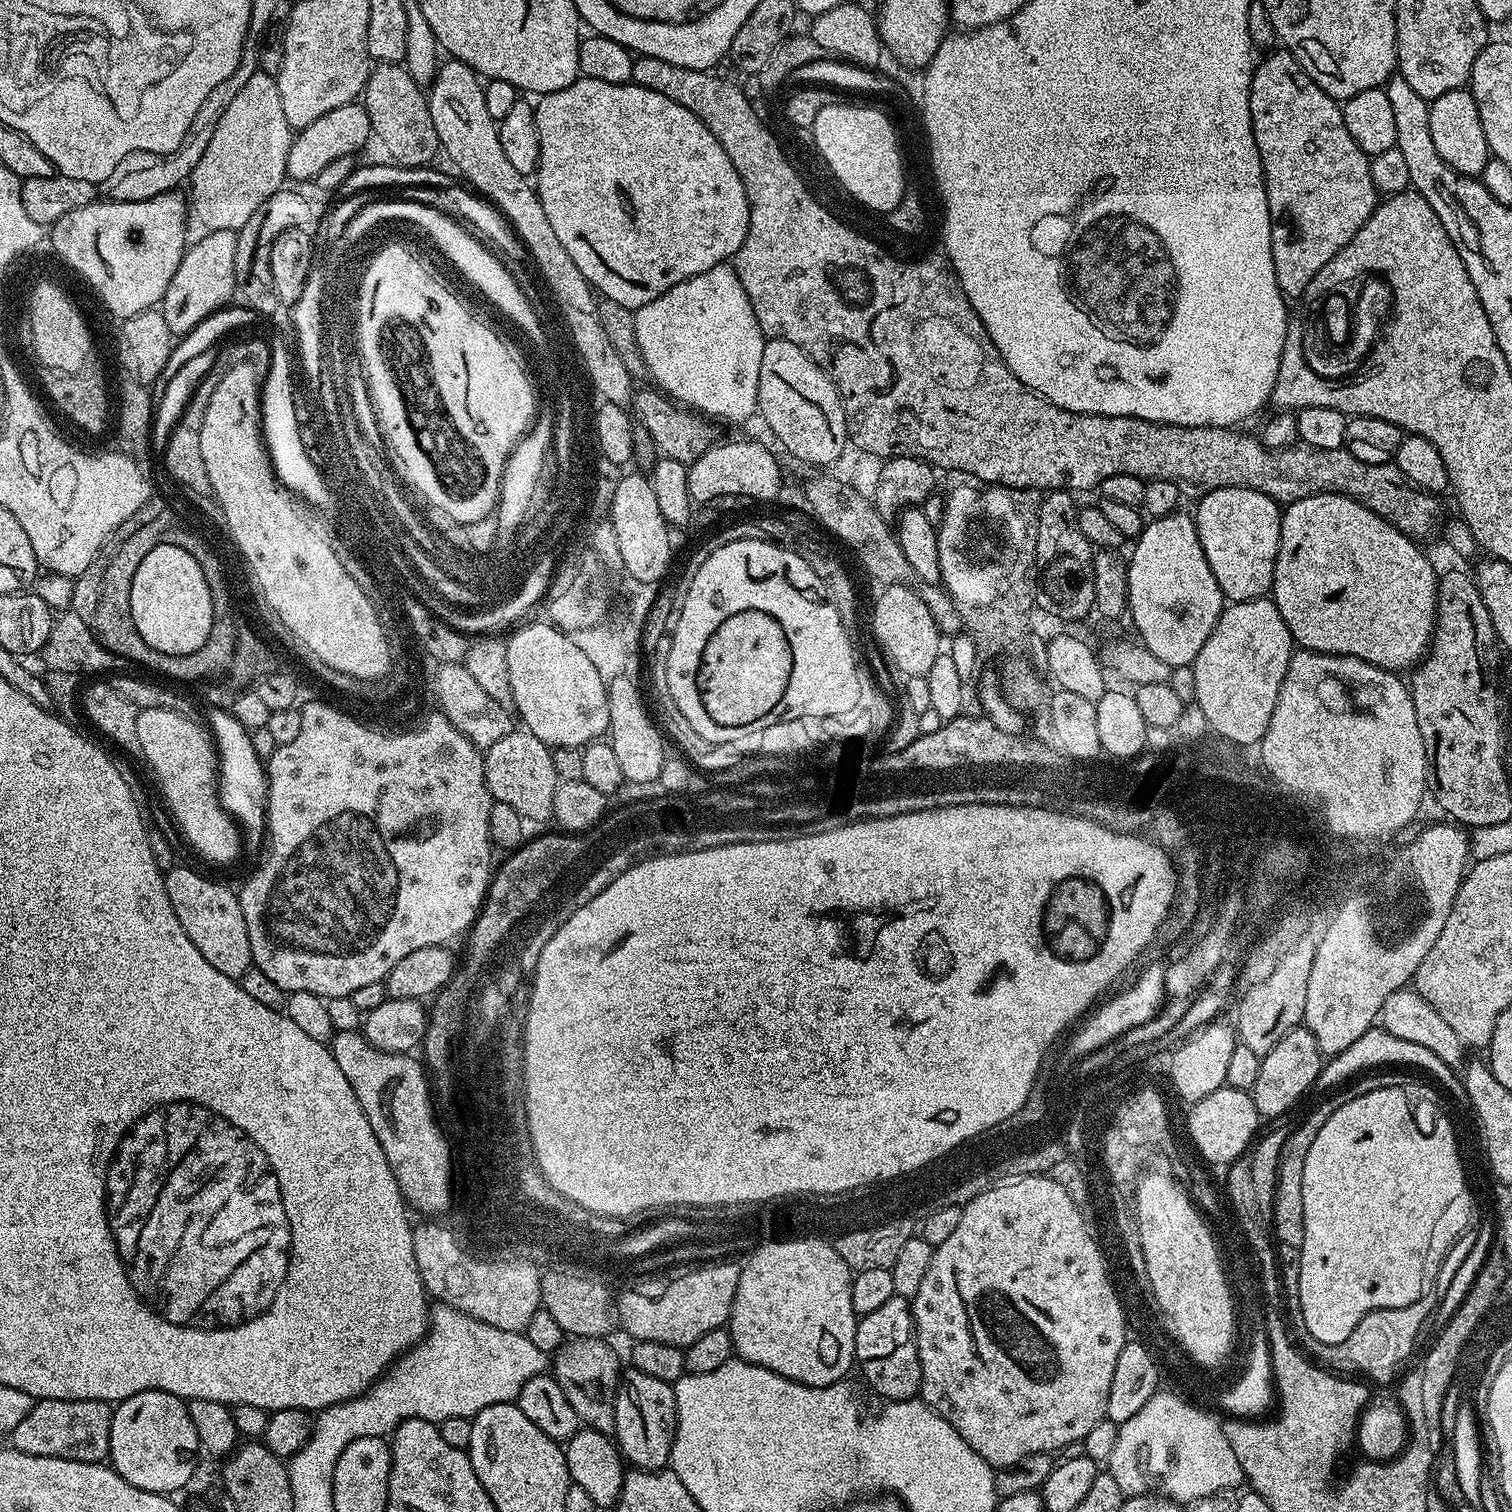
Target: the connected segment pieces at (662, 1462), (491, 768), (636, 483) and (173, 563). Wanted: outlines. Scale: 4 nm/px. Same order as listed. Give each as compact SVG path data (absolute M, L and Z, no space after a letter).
M635 1370L625 1371L616 1390L614 1418L615 1443L621 1457L633 1469L659 1472L669 1467L672 1444L676 1440L676 1389L673 1385Z
M513 730L506 734L506 738L498 738L494 746L486 749L483 757L486 786L495 803L514 806L517 814L528 822L553 819L552 807L558 777L549 745L543 744L532 732Z
M647 475L624 476L614 485L610 521L614 530L614 547L625 570L644 584L663 581L664 571L672 560L672 540L668 537L670 525L662 518L658 498L654 498L651 479Z
M156 543L142 558L130 586L130 614L146 645L162 654L186 655L198 650L212 629L212 593L209 577L187 548Z

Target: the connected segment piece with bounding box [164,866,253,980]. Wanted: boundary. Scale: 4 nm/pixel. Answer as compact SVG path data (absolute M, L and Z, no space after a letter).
M175 866L166 873L164 877L166 894L170 898L170 906L174 906L174 914L178 914L178 922L182 930L186 930L186 938L198 946L198 954L214 966L214 970L226 974L232 980L239 980L246 974L248 968L253 967L252 955L250 954L250 934L246 934L246 918L242 918L242 906L240 897L235 891L232 892L224 884L215 884L212 880L207 880L200 872L195 872L192 868L181 868Z

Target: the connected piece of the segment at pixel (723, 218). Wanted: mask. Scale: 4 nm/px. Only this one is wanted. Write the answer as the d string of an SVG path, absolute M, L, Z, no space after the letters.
M580 76L570 86L557 92L543 93L539 100L540 104L537 103L535 109L540 139L540 167L534 173L534 189L566 253L570 254L575 265L603 299L635 310L654 302L654 298L666 294L666 290L678 286L678 282L686 282L694 278L694 274L702 274L735 257L748 233L746 190L742 186L742 178L738 178L738 170L734 170L734 162L730 162L718 138L714 138L714 134L710 134L706 125L694 113L686 110L686 106L678 106L678 102L670 102L670 98L654 94L654 90L646 90L631 82L598 82L598 78L589 76Z

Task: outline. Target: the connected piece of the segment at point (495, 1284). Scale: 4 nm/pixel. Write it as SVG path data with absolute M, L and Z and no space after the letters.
M416 1224L412 1230L414 1258L418 1262L418 1274L424 1283L424 1291L433 1301L449 1304L454 1310L486 1322L498 1330L524 1332L530 1318L534 1318L536 1303L536 1276L525 1263L505 1263L491 1258L481 1258L475 1251L469 1251L455 1241L453 1229L440 1224Z

